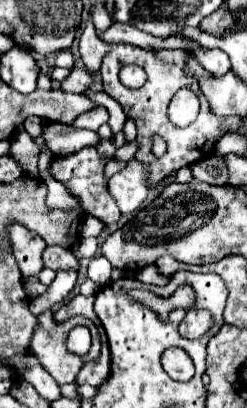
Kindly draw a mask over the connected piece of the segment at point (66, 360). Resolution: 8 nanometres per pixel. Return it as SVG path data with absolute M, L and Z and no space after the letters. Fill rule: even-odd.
M45 311L45 313L41 313L41 315L37 317L37 327L35 327L35 333L33 333L33 339L31 339L31 345L29 345L29 351L31 351L33 355L37 355L39 363L45 367L45 371L47 371L59 385L73 383L75 377L77 377L77 373L79 373L79 369L81 369L85 363L95 361L95 359L99 357L99 349L101 349L99 333L97 333L97 327L95 327L95 323L93 323L91 319L87 319L87 317L73 317L73 319L69 319L69 321L65 321L65 323L59 325L59 323L53 321L53 313L51 313L51 311ZM79 325L83 325L83 327L87 327L87 329L91 331L91 349L89 349L87 355L75 355L75 353L71 353L71 351L65 347L65 341L67 341L69 331L75 329L75 327L79 327Z

